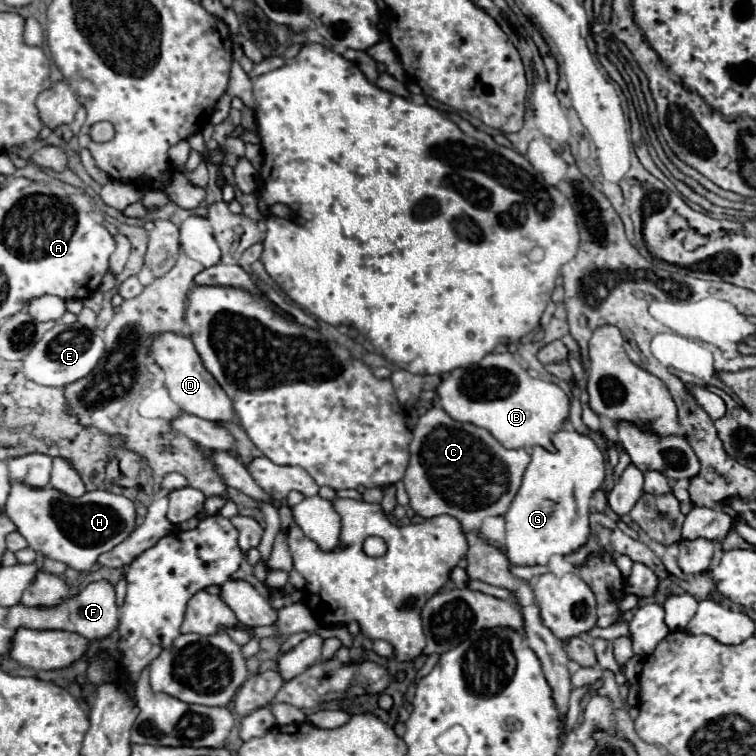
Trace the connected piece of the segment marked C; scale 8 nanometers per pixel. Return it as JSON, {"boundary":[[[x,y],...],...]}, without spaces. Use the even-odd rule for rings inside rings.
{"boundary":[[[434,407],[430,411],[432,413],[424,413],[418,419],[414,427],[414,439],[410,443],[410,463],[404,475],[404,485],[410,497],[410,507],[422,519],[432,519],[438,515],[452,515],[460,521],[464,533],[478,531],[484,517],[498,517],[508,511],[522,483],[526,465],[530,463],[530,455],[526,453],[526,449],[502,447],[486,429],[480,429],[470,423],[458,423],[450,419],[440,407]]]}

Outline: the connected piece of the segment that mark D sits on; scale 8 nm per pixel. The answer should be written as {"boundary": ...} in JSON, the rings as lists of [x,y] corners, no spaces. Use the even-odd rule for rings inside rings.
{"boundary":[[[166,333],[158,335],[154,339],[154,347],[150,349],[154,361],[164,369],[166,373],[166,389],[170,397],[190,415],[196,415],[200,419],[208,419],[214,423],[230,423],[236,421],[236,411],[228,399],[228,395],[218,387],[216,379],[202,367],[202,361],[198,359],[198,353],[194,351],[194,345],[188,337]]]}

